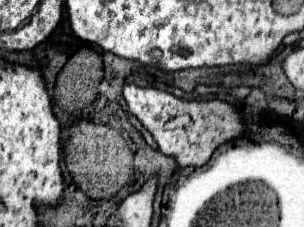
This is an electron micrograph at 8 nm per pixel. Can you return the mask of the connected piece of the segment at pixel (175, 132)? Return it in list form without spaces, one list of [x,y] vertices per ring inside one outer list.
[[[126,84],[122,96],[126,100],[128,112],[134,114],[156,140],[158,150],[174,158],[178,166],[204,166],[220,144],[244,134],[240,112],[222,100],[190,102],[158,88],[140,88],[136,84]]]

